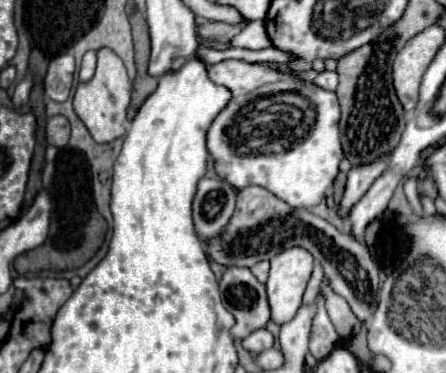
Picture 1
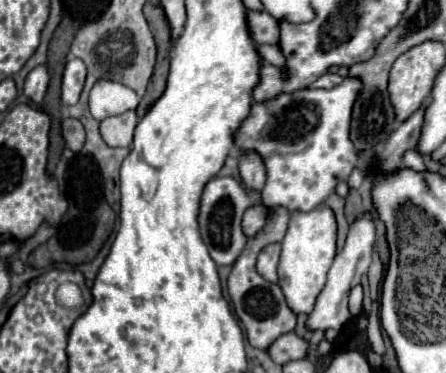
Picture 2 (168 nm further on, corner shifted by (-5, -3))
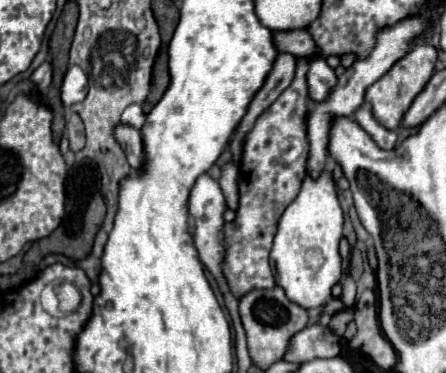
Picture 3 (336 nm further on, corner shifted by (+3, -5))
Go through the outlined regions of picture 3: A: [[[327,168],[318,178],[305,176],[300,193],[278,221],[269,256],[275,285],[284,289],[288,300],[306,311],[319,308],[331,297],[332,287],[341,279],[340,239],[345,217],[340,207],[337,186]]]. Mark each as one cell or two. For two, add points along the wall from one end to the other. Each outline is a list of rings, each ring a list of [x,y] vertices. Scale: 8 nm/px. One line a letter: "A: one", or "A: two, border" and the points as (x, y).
A: one

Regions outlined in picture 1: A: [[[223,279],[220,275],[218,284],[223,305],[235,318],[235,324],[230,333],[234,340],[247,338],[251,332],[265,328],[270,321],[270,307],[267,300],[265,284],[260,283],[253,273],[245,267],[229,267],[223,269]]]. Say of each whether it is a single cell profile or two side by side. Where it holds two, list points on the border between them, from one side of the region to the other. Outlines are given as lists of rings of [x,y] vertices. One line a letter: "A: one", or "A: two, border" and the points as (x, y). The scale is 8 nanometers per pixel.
A: one

